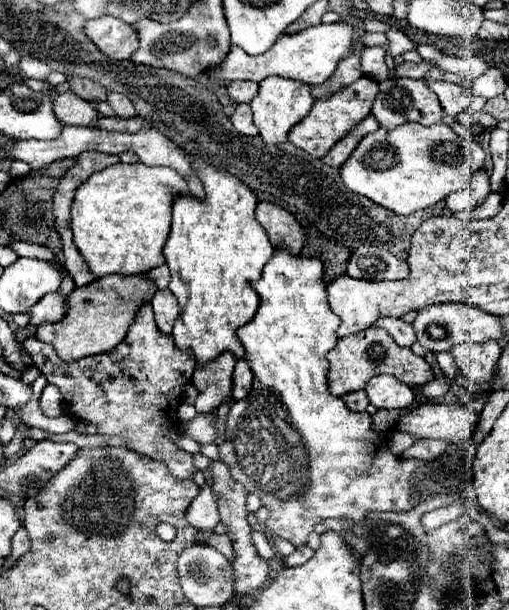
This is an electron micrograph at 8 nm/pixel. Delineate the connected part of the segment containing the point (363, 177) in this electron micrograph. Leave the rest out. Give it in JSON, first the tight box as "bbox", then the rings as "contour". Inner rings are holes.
{"bbox":[340,121,482,215],"contour":[[[408,121],[396,129],[380,127],[366,135],[340,167],[340,177],[350,191],[398,215],[410,215],[468,187],[470,175],[482,169],[482,163],[482,147],[472,139],[460,139],[446,123],[424,127]]]}

